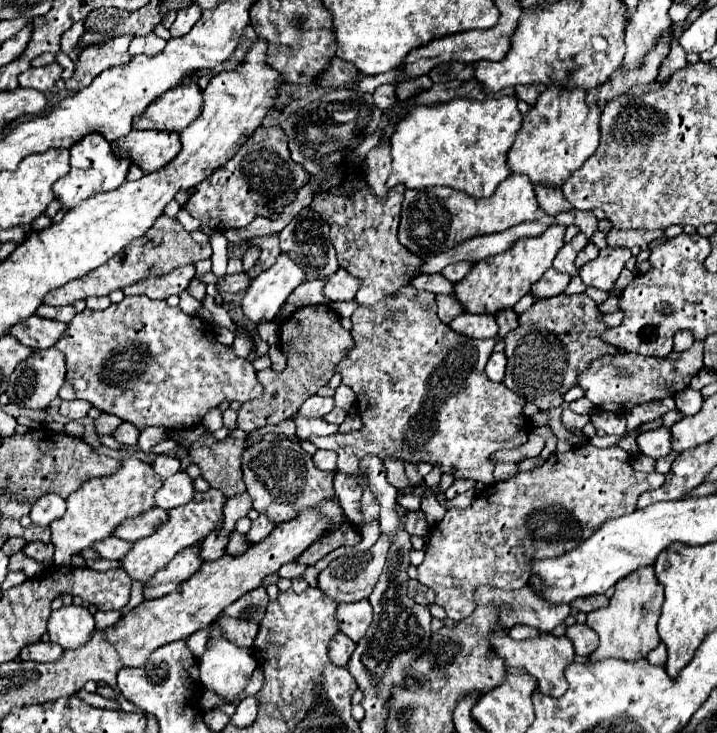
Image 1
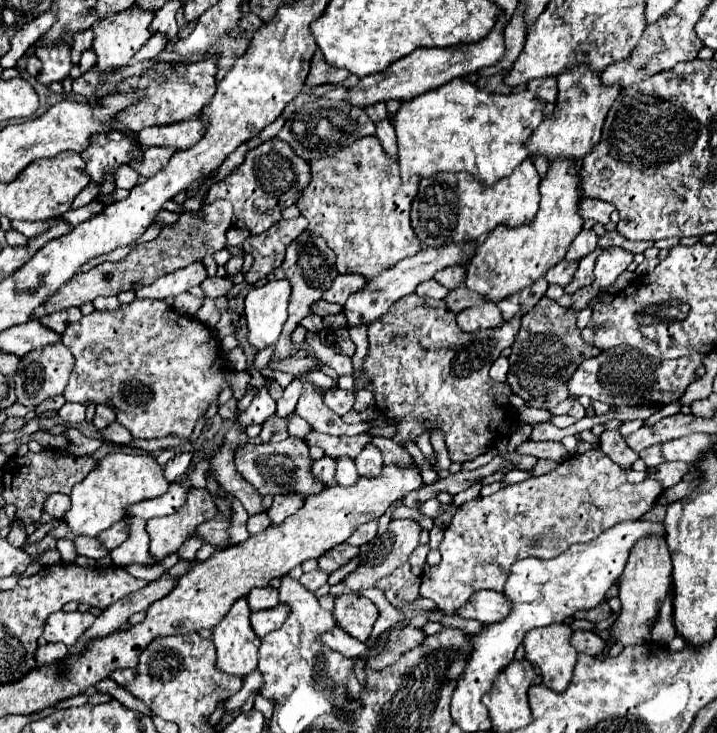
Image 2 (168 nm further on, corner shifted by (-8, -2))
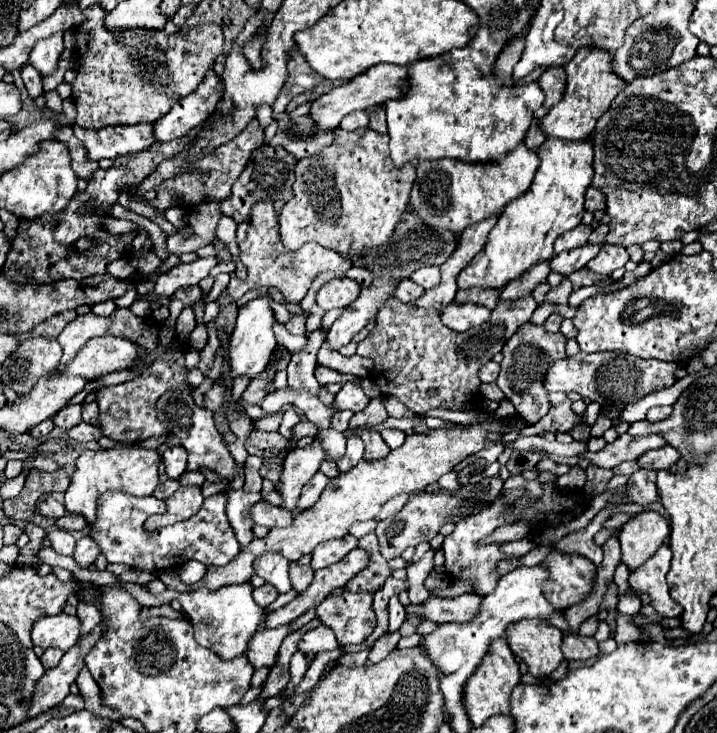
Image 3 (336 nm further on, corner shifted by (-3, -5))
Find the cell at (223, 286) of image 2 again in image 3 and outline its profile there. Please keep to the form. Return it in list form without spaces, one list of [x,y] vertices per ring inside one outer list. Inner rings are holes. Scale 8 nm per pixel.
[[[192,286],[192,288],[184,288],[180,292],[176,292],[176,298],[180,298],[186,306],[196,304],[202,298],[202,288],[200,286]]]

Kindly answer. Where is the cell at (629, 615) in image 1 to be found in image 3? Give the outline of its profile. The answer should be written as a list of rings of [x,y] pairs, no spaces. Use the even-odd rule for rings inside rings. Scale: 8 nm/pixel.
[[[640,512],[630,518],[620,530],[620,546],[622,546],[622,562],[630,572],[638,570],[648,558],[652,558],[658,548],[670,536],[670,524],[658,512]]]

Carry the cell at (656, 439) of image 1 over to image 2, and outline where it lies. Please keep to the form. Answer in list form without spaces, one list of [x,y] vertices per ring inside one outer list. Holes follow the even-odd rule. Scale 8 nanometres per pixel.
[[[653,445],[651,449],[643,449],[643,451],[639,453],[639,457],[645,461],[647,467],[657,467],[657,465],[663,463],[663,455],[661,455],[659,445]]]

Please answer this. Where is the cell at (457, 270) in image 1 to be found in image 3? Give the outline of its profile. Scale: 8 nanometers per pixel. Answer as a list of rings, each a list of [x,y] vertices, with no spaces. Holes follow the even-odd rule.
[[[424,266],[420,270],[416,270],[410,276],[416,284],[420,284],[424,290],[436,288],[440,284],[440,266]]]

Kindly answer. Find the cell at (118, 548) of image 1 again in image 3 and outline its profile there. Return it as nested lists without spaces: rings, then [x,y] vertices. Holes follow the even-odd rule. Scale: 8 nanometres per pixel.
[[[52,530],[48,534],[50,542],[52,542],[52,548],[58,552],[58,554],[64,554],[64,556],[74,556],[74,548],[76,548],[76,540],[70,532],[66,530]]]

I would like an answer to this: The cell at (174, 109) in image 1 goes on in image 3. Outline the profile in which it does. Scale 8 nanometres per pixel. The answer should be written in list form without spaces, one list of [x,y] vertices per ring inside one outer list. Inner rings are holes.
[[[90,8],[82,14],[86,16],[86,22],[78,28],[76,50],[78,58],[82,58],[82,66],[78,68],[78,76],[72,82],[72,100],[78,110],[76,124],[80,124],[82,128],[100,130],[106,126],[122,124],[154,124],[158,118],[168,114],[180,98],[192,94],[198,88],[198,84],[206,78],[208,70],[212,70],[216,58],[224,54],[222,28],[216,24],[202,24],[190,30],[186,36],[166,36],[164,32],[128,32],[128,36],[116,38],[112,36],[112,32],[104,28],[102,8]]]

